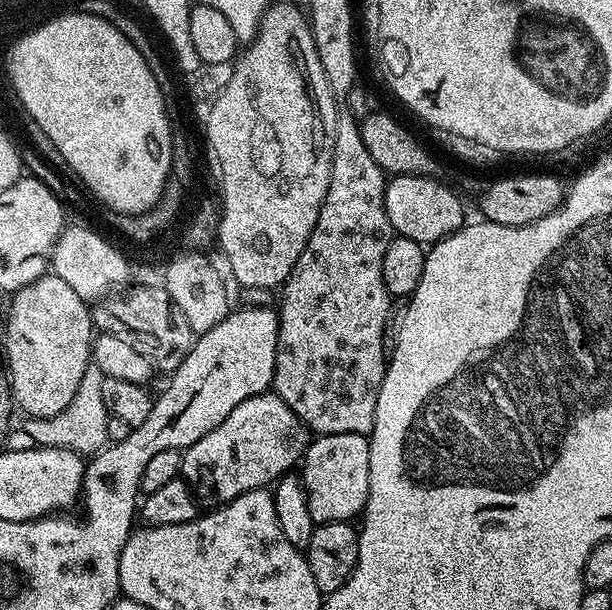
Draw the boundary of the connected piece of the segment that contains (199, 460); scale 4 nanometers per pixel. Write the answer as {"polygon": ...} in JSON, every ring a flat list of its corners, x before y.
{"polygon":[[272,393,256,395,243,401,243,405,235,405,231,417,227,417,223,425,211,429,207,437,199,437,195,445,185,448,180,478,202,500,213,498,217,505,229,503,248,491,268,488,281,476,290,474,302,462,310,442,309,428,287,409,279,396]]}

